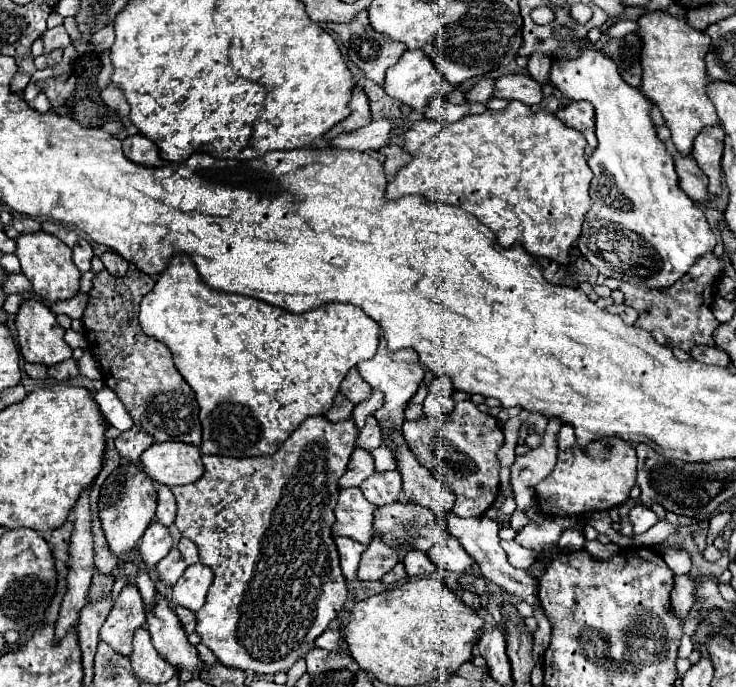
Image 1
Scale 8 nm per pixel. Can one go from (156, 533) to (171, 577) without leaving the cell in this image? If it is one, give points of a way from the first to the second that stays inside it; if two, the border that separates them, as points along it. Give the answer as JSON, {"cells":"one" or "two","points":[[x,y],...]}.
{"cells":"two","points":[[152,570],[169,553],[173,546]]}

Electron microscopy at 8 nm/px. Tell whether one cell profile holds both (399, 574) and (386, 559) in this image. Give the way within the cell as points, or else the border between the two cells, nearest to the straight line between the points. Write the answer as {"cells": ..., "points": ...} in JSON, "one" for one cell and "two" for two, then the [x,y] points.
{"cells":"two","points":[[381,581],[381,579],[387,573],[389,573],[389,571],[393,570],[393,567],[397,566],[398,562],[402,562]]}

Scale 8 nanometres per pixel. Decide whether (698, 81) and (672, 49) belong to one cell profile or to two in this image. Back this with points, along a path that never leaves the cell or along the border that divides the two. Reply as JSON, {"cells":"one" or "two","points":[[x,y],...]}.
{"cells":"one","points":[[694,71]]}

